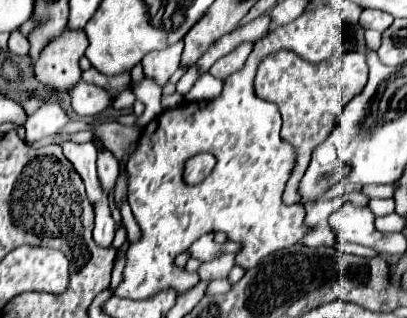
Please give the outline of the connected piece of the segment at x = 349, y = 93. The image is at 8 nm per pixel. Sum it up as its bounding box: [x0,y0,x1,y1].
[255,42,369,205]

